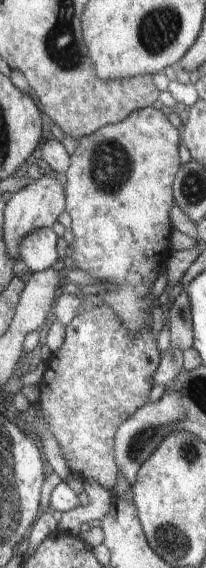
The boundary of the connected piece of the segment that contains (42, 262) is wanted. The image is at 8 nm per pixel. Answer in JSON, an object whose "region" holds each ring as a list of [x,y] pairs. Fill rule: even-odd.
{"region":[[[40,228],[24,236],[18,244],[20,258],[24,264],[31,269],[31,272],[42,272],[52,268],[55,262],[60,258],[57,251],[58,236],[52,229]]]}

